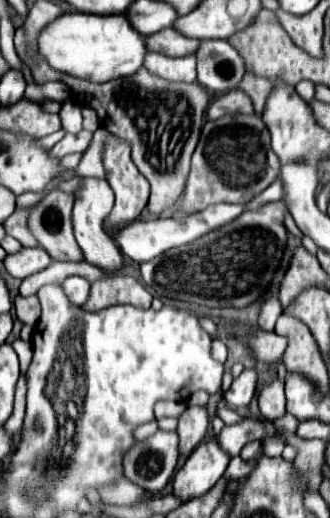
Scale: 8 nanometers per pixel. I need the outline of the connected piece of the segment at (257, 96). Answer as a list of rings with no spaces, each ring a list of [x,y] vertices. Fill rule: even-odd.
[[[246,69],[244,75],[246,75],[246,77],[244,77],[244,81],[240,81],[238,89],[244,91],[246,95],[250,95],[250,97],[252,97],[252,103],[254,103],[254,109],[256,109],[258,113],[262,113],[264,101],[266,101],[266,97],[268,97],[270,89],[272,89],[272,87],[270,87],[270,81],[264,81],[264,77],[252,77],[252,73],[248,73],[248,69]]]

